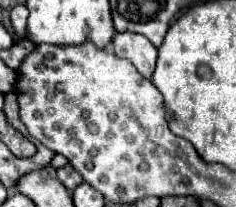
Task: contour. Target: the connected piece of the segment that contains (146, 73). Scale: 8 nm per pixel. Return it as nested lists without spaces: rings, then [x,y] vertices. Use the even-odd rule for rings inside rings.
[[[116,32],[112,38],[112,52],[130,60],[144,78],[152,76],[156,64],[156,48],[144,36],[132,32]]]

